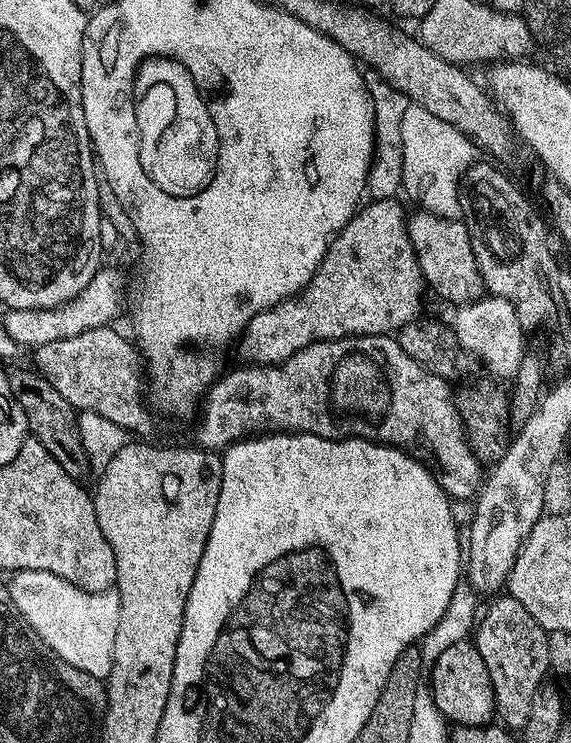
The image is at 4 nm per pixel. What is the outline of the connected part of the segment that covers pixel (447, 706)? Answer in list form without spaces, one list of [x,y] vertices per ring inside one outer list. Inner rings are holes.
[[[471,639],[446,646],[446,650],[442,650],[442,654],[438,654],[438,658],[430,665],[430,672],[430,691],[445,720],[456,726],[478,726],[489,723],[496,716],[496,699],[490,673],[486,670],[486,662],[482,662],[482,654],[478,654]]]

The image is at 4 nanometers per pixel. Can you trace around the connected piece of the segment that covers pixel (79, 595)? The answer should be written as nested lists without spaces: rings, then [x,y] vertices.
[[[46,570],[11,573],[7,586],[10,598],[24,621],[50,651],[58,654],[58,658],[91,676],[107,678],[111,674],[114,634],[118,630],[119,592],[87,592]]]

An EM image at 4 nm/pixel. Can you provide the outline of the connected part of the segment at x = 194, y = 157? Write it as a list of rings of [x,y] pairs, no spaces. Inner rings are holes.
[[[153,56],[140,63],[134,119],[138,122],[142,170],[159,191],[191,198],[211,182],[218,162],[218,130],[214,130],[207,99],[185,65],[167,56]]]

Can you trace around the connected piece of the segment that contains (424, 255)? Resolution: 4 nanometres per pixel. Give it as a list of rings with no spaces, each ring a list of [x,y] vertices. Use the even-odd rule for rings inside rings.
[[[420,208],[408,216],[407,233],[410,234],[410,242],[414,246],[424,281],[438,297],[459,306],[471,303],[483,295],[483,280],[478,270],[476,252],[473,250],[467,223],[448,220]]]

